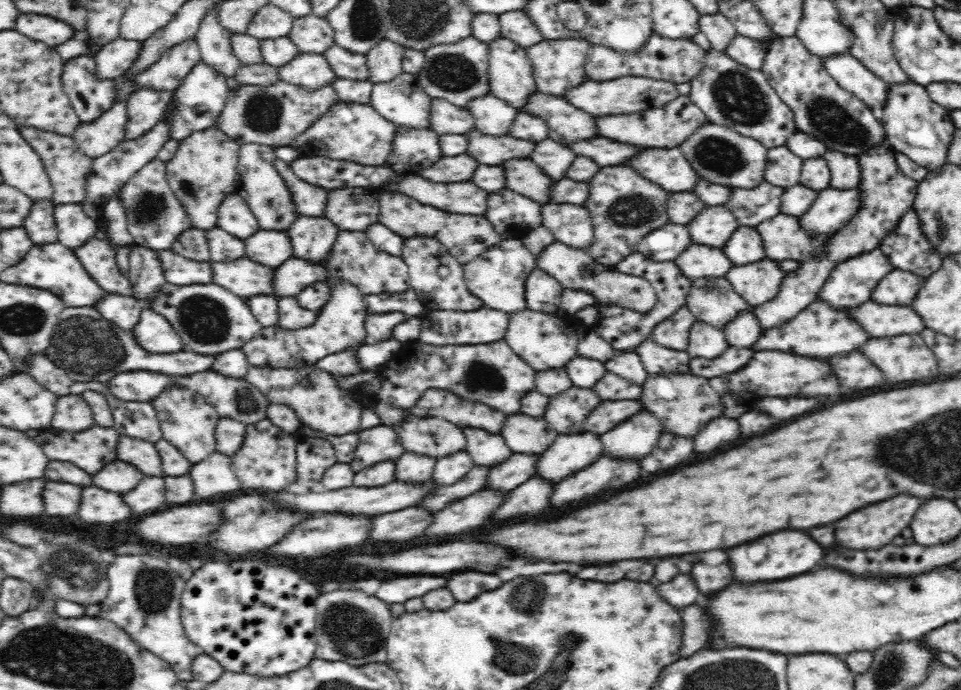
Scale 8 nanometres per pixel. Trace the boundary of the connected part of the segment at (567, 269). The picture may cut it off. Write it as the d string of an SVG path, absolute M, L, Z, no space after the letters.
M556 241L549 244L536 259L537 268L556 279L563 288L573 288L594 293L597 303L616 304L636 314L650 312L656 307L654 287L645 278L620 272L614 266L604 266L594 260L584 248L574 248Z

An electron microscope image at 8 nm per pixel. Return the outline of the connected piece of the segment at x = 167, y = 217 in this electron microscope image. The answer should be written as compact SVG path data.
M154 159L136 172L119 192L127 216L129 234L134 243L156 251L170 248L184 230L193 228L185 208L166 181L166 164Z

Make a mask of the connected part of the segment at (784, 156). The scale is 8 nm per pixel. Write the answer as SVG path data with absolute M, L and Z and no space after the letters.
M787 146L768 149L764 172L765 182L787 189L799 184L804 159L794 156Z

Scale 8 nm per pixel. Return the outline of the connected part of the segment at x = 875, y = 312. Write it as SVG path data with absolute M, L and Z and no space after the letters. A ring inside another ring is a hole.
M866 302L850 310L848 314L874 338L901 334L919 335L925 329L920 316L908 306L884 306Z

